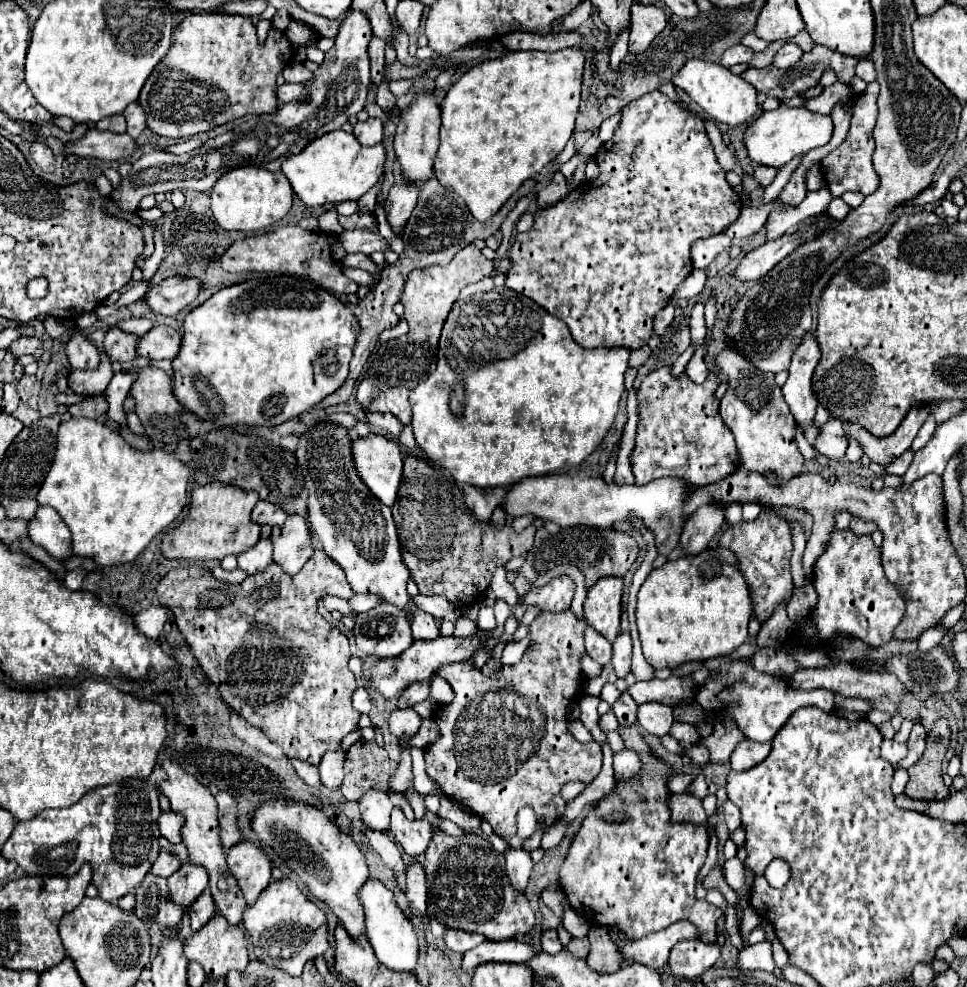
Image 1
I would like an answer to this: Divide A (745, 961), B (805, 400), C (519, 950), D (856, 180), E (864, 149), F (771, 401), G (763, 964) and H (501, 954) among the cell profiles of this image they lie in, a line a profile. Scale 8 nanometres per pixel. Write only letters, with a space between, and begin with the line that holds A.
A G
B
C H
D E
F

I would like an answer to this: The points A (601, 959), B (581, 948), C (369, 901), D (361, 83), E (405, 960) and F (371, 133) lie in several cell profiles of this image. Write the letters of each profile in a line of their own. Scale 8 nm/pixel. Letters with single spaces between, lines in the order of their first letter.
A
B
C E
D
F

